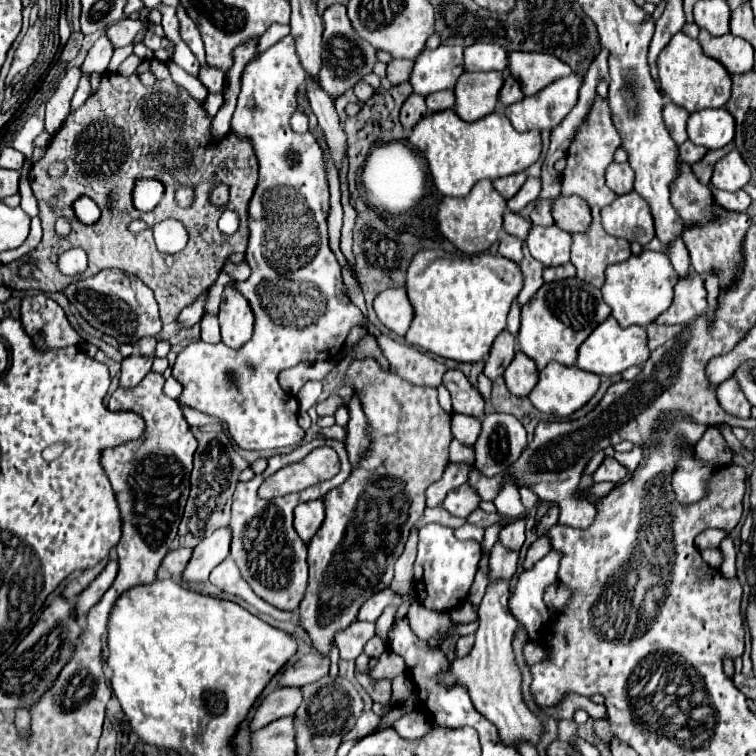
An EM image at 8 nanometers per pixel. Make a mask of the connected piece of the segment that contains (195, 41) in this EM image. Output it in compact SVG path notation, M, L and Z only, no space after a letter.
M178 6L178 20L180 20L180 34L182 34L184 42L190 46L190 50L200 60L200 64L206 64L204 62L204 44L202 44L198 26L194 24L194 20L190 20L190 16L186 16L186 10L182 6Z

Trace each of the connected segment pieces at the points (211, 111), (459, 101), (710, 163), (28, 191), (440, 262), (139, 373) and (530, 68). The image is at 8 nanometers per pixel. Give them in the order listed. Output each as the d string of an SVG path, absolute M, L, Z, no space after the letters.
M222 92L217 94L208 93L206 100L203 102L203 106L206 112L208 112L208 114L212 117L216 115L222 104L223 104Z
M464 72L456 82L456 114L464 122L476 122L496 110L498 104L498 92L504 84L502 72Z
M730 142L730 144L726 144L726 148L720 148L720 150L710 150L698 164L694 164L692 166L692 170L694 170L694 174L698 176L698 180L702 182L702 184L710 184L710 178L712 178L712 170L714 170L714 164L726 154L726 152L730 152L730 150L734 150L734 142Z
M20 178L20 208L30 214L30 216L36 216L38 214L38 206L36 206L36 198L32 194L32 188L30 188L30 182L28 178Z
M420 250L408 266L406 290L416 316L406 334L406 342L456 362L478 362L488 356L494 338L506 328L506 316L522 286L524 276L520 266L500 254L494 256L484 252L474 256L458 256L446 250Z
M132 354L130 358L122 360L122 376L120 376L120 388L134 388L142 382L142 378L150 372L152 360L144 358L140 354Z
M510 52L510 74L520 82L524 96L534 96L562 76L570 76L570 66L550 54Z

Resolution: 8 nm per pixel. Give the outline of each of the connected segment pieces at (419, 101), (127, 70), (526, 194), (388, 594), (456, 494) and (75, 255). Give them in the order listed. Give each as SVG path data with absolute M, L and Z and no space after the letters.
M412 94L404 106L402 106L402 112L400 112L400 122L404 126L404 130L412 130L416 126L418 120L422 120L424 116L428 114L428 108L424 104L424 96L418 96L418 94Z
M132 54L132 56L128 56L128 58L120 64L118 72L120 72L122 76L130 76L130 74L134 74L134 72L136 72L136 68L140 66L140 62L142 62L142 58L138 58L136 54Z
M528 178L526 184L520 188L520 192L508 200L508 210L520 212L522 208L526 208L530 202L534 202L540 196L540 190L542 190L542 180L540 178Z
M390 588L382 590L382 592L376 592L372 598L368 598L360 612L358 612L358 620L366 620L366 622L376 622L378 616L382 614L382 610L388 606L388 604L396 604L400 606L402 604L402 596L394 594Z
M464 484L452 492L448 492L446 500L444 500L444 508L460 518L466 518L472 510L476 510L480 504L480 496L478 492L474 492L474 488L470 484Z
M72 248L68 252L64 252L60 258L58 258L58 266L60 266L60 272L68 274L68 276L74 276L78 272L84 272L86 270L86 252L80 250L80 248Z

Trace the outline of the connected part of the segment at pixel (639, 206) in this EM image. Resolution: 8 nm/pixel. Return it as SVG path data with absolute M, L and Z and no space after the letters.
M638 192L622 194L612 204L604 206L602 226L608 234L642 246L654 238L654 218Z

